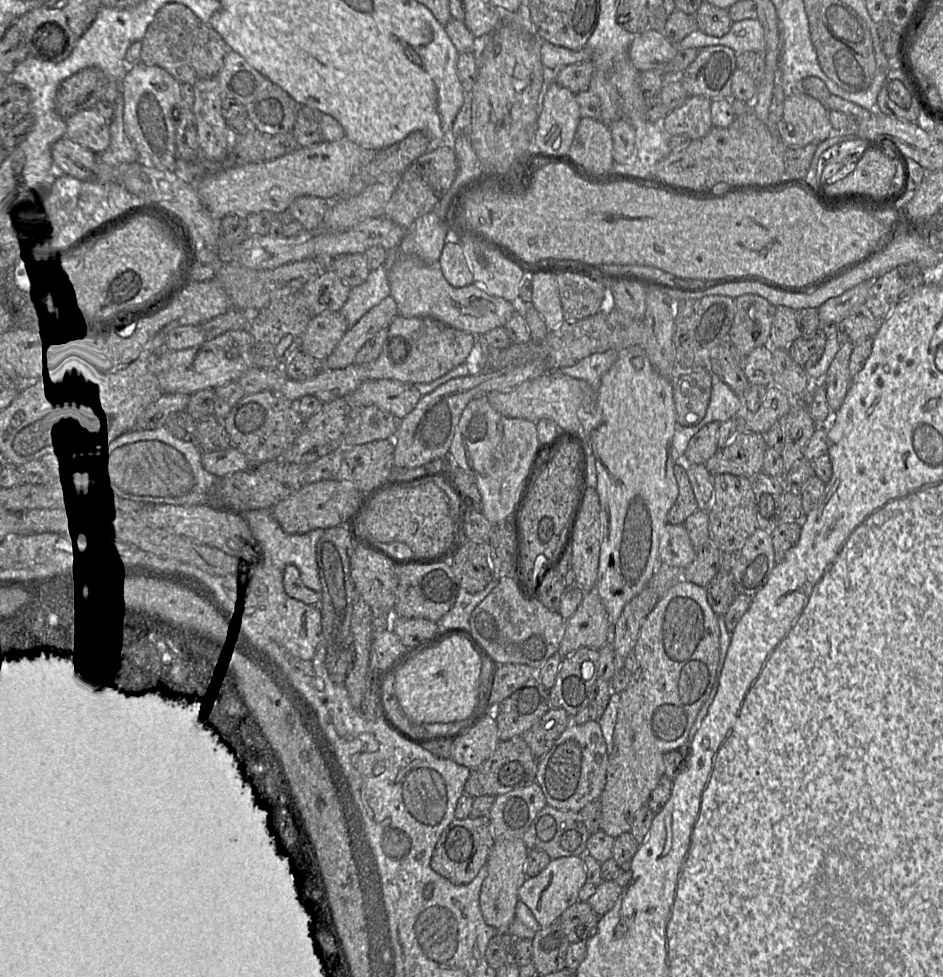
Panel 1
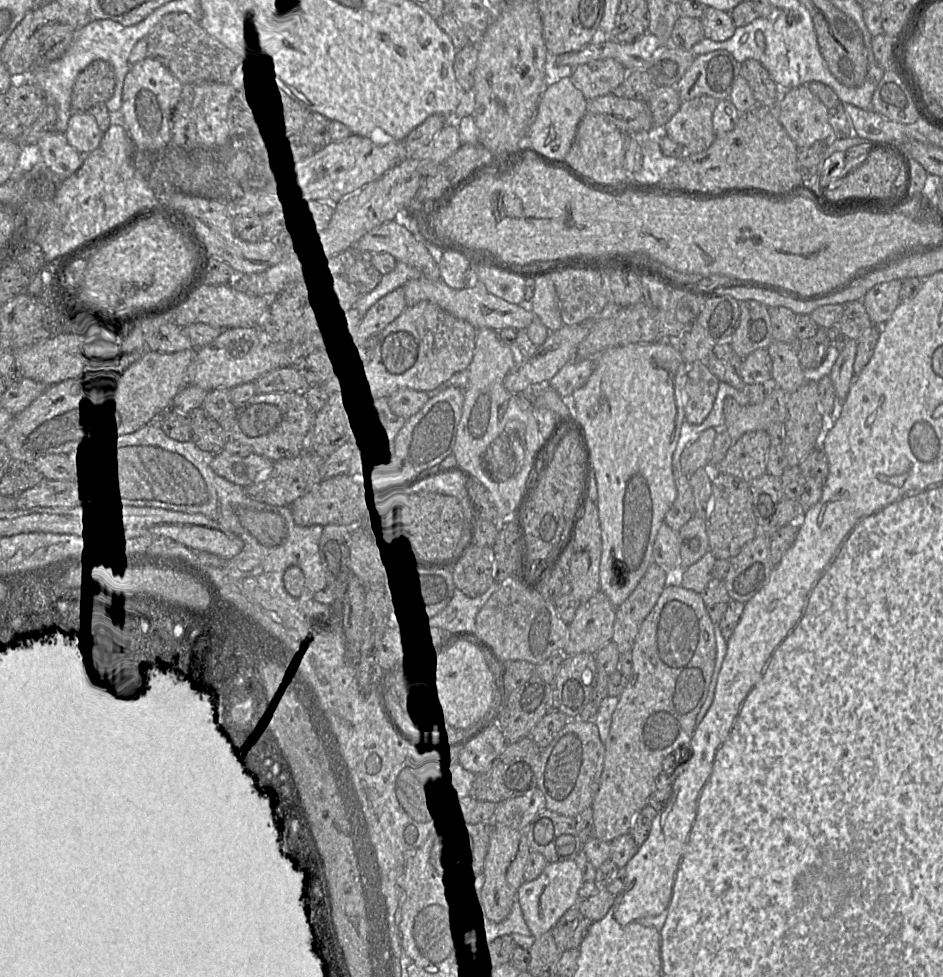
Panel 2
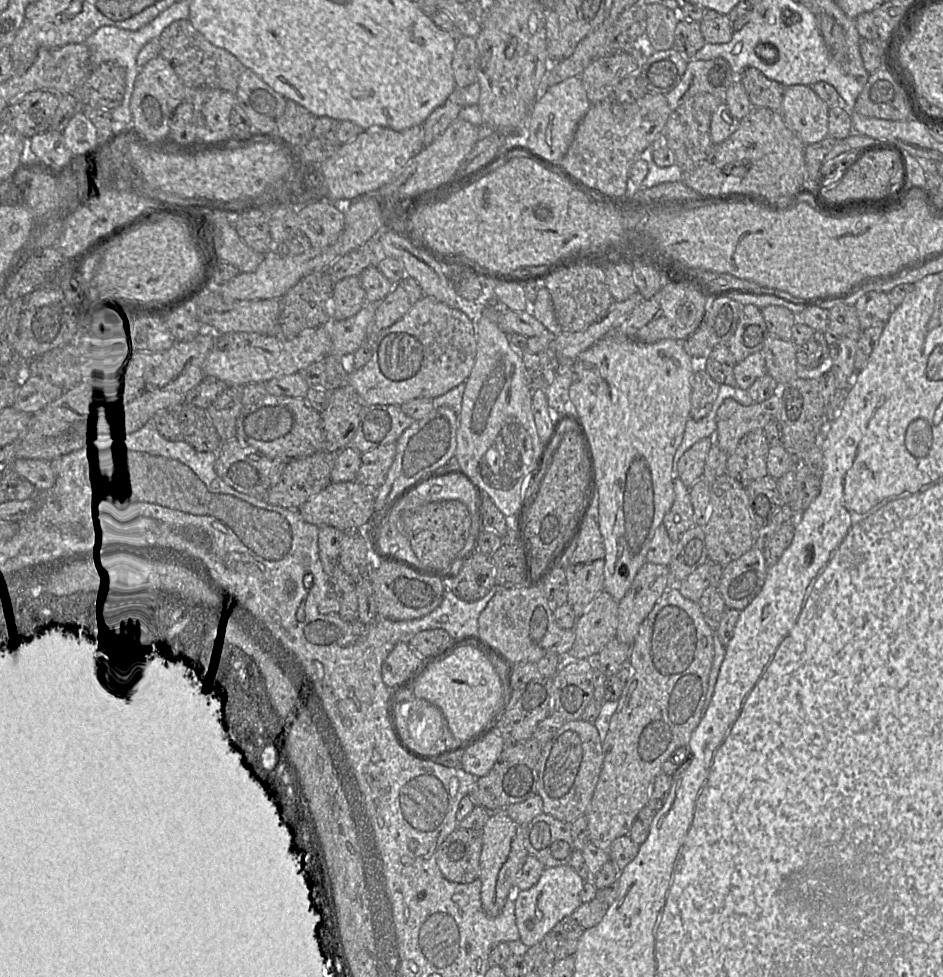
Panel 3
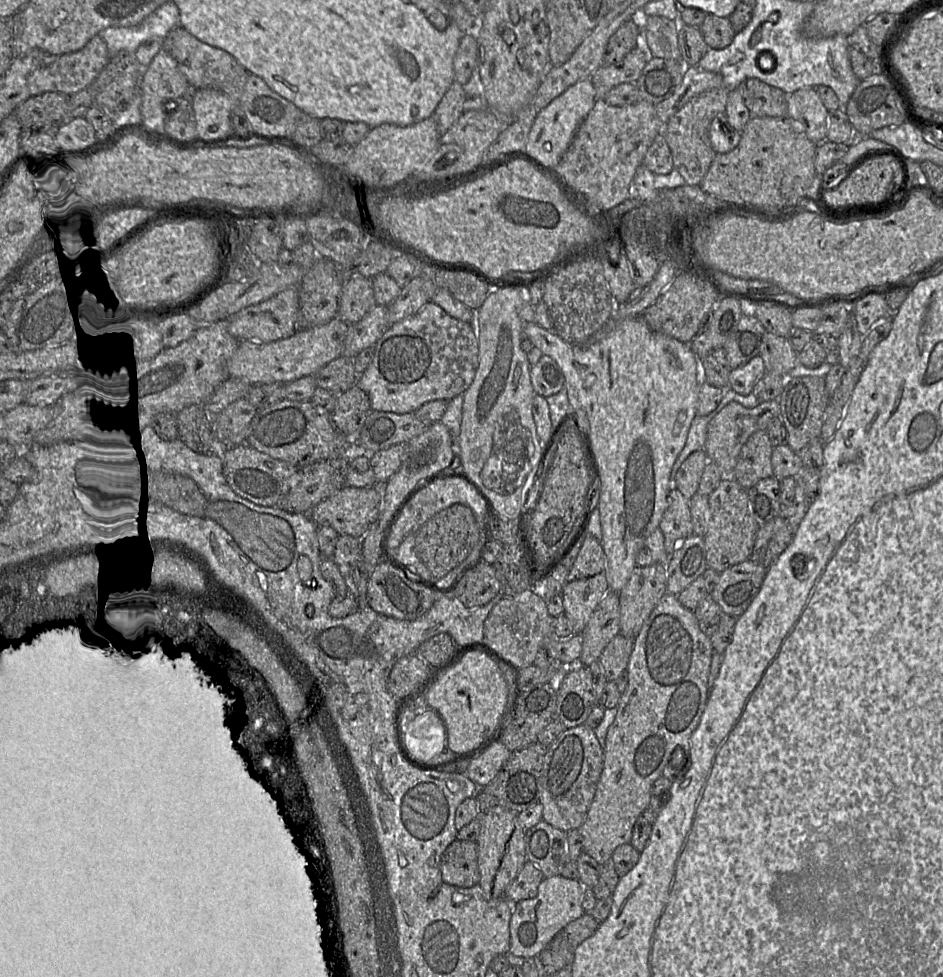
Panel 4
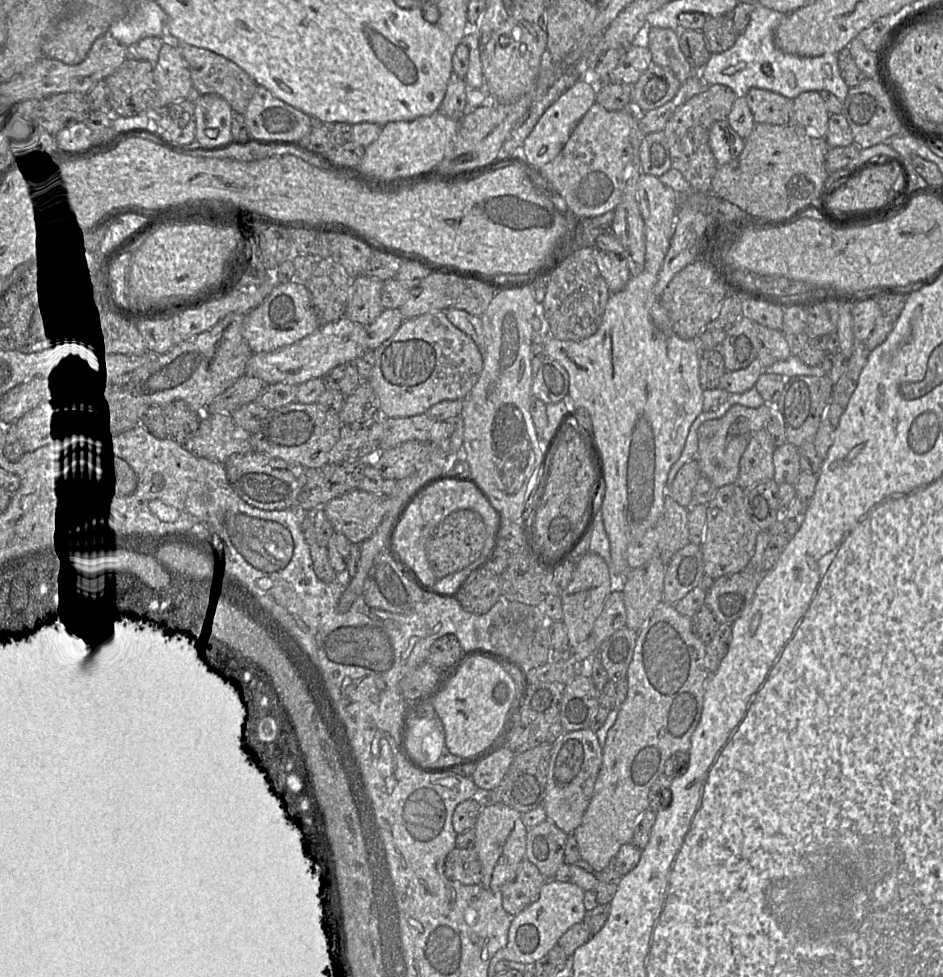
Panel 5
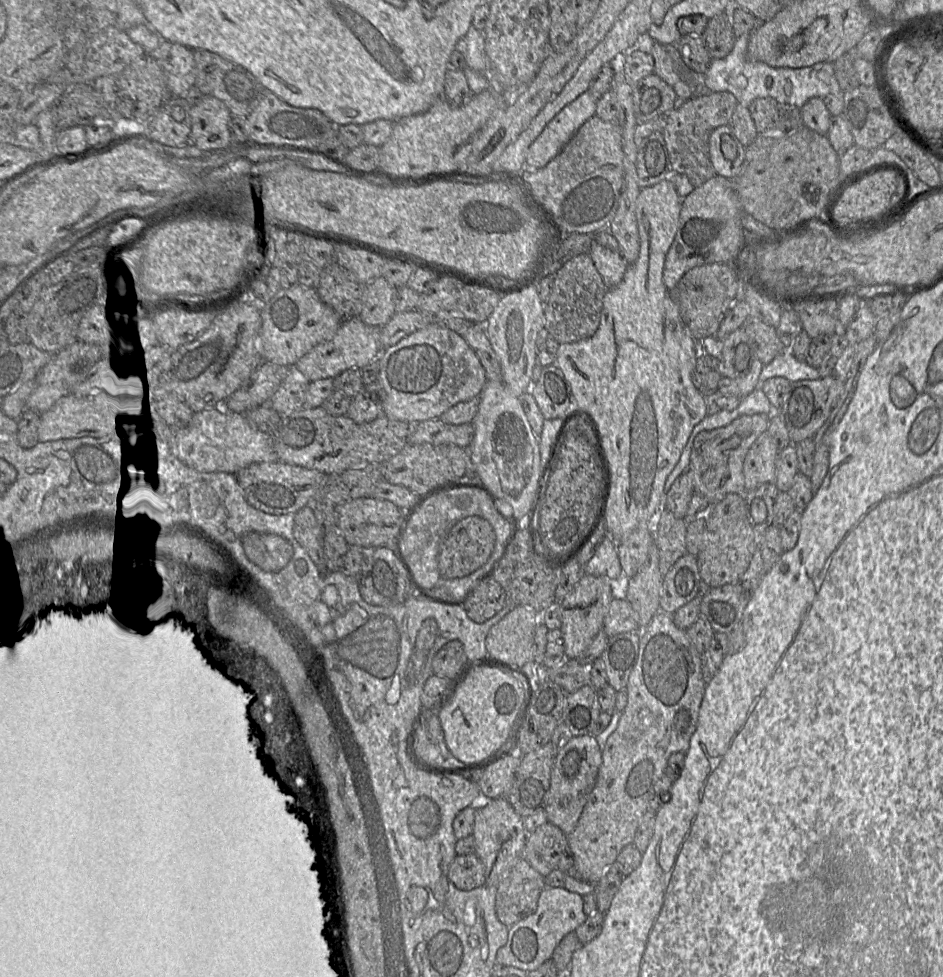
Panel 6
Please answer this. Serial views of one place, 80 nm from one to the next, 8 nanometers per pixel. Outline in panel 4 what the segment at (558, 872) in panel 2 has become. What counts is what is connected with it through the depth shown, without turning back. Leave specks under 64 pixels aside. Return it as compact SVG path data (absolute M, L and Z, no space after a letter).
M561 875L545 877L536 897L513 904L509 953L522 958L538 956L557 933L564 931L570 922L585 913L582 907L584 889L577 879L567 879Z

